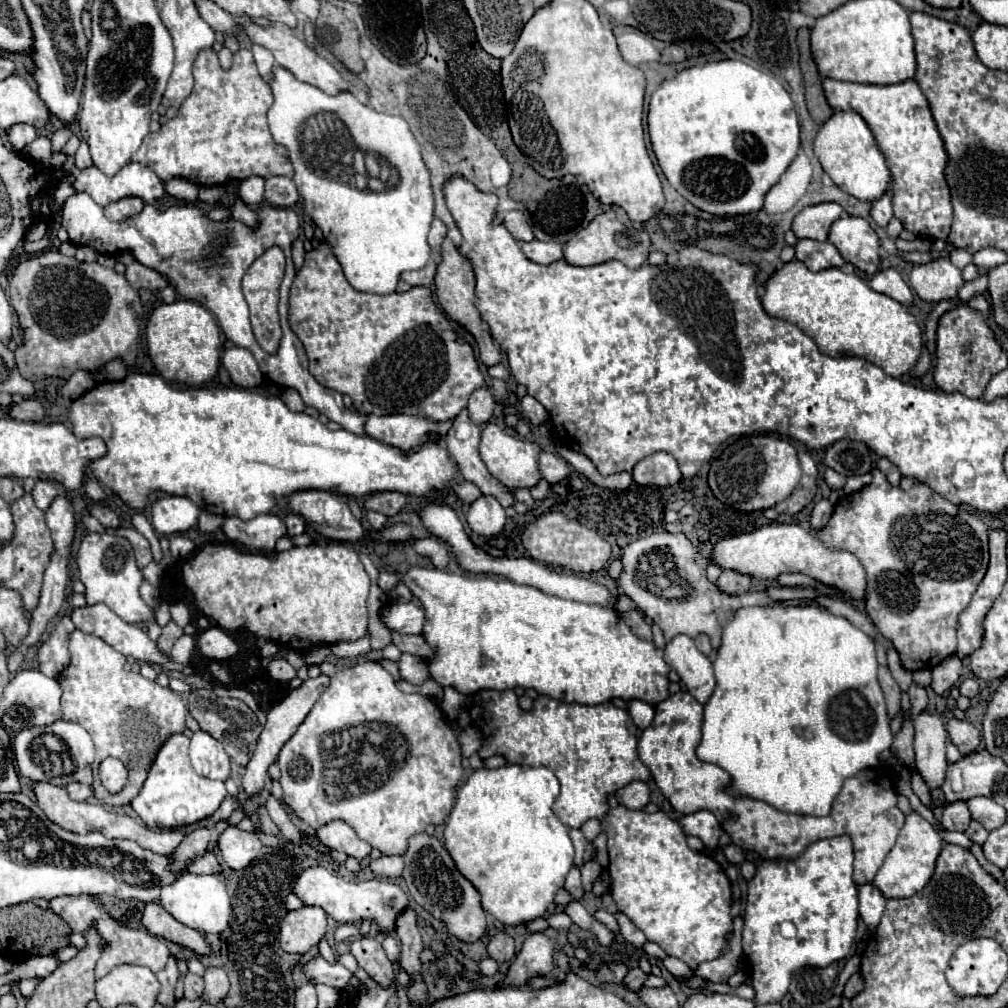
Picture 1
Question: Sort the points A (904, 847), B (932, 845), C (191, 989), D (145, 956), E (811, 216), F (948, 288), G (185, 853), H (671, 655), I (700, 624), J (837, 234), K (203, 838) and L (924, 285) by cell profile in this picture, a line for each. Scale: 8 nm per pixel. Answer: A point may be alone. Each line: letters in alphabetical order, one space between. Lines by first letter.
A B
C
D
E
F L
G K
H
I
J

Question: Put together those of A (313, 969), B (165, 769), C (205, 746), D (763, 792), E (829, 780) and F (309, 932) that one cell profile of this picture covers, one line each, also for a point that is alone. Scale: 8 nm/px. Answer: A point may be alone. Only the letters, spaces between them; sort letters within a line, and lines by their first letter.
A
B
C
D E
F

